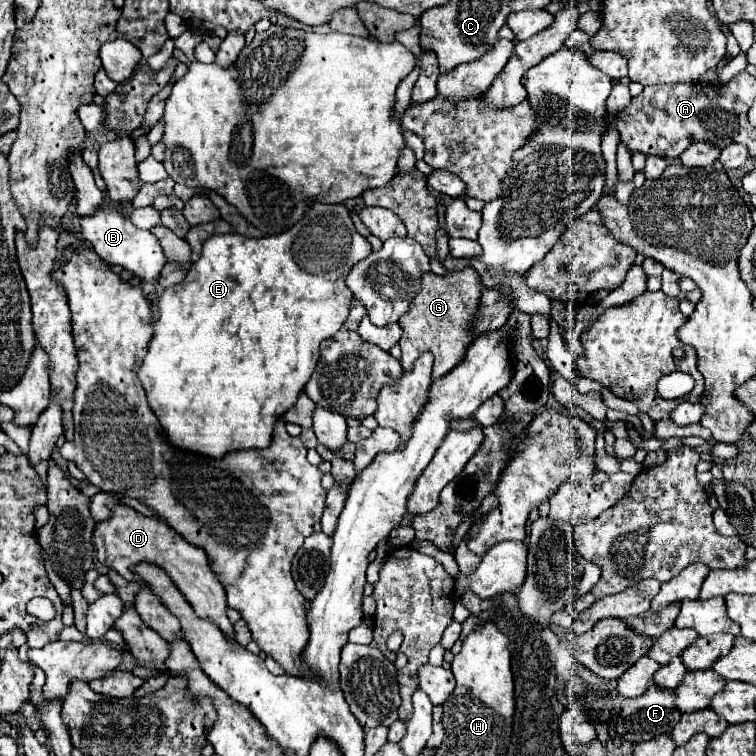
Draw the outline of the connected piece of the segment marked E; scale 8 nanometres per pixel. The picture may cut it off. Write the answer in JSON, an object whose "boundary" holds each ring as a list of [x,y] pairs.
{"boundary":[[[314,202],[308,206],[308,210],[300,222],[296,222],[290,230],[286,230],[282,234],[274,234],[274,236],[250,238],[250,236],[242,236],[236,232],[210,236],[202,246],[200,260],[196,264],[192,264],[184,282],[170,286],[160,296],[158,318],[152,322],[154,334],[148,344],[148,354],[138,370],[138,378],[146,390],[148,404],[154,410],[154,414],[160,418],[160,424],[162,424],[164,432],[168,434],[170,442],[184,450],[196,450],[198,454],[210,454],[212,458],[222,458],[228,450],[268,446],[268,442],[272,438],[274,420],[278,416],[282,416],[284,410],[288,406],[292,406],[292,402],[296,402],[296,394],[300,394],[300,390],[312,376],[312,370],[316,368],[316,362],[320,356],[320,350],[318,350],[320,342],[324,338],[330,338],[332,334],[336,334],[348,316],[352,292],[344,284],[346,274],[354,268],[354,264],[358,264],[370,252],[372,252],[370,242],[362,234],[356,232],[354,222],[350,218],[350,210],[344,204]]]}

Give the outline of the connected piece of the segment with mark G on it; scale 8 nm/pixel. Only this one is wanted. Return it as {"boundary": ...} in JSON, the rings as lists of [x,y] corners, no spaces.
{"boundary":[[[472,266],[462,270],[448,270],[444,276],[438,276],[430,270],[424,272],[420,292],[410,302],[410,310],[398,320],[400,328],[404,330],[398,342],[402,348],[402,368],[410,370],[412,362],[424,350],[430,350],[434,354],[434,378],[448,374],[448,370],[452,370],[452,366],[458,364],[466,354],[464,326],[468,326],[468,314],[476,310],[476,300],[480,300],[480,294],[480,276]]]}

